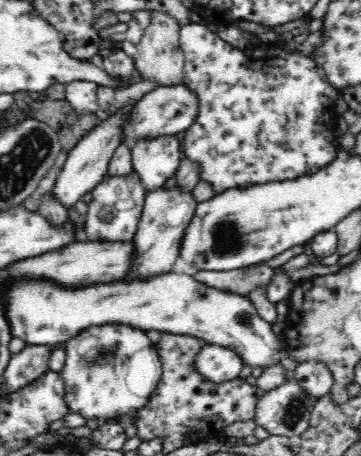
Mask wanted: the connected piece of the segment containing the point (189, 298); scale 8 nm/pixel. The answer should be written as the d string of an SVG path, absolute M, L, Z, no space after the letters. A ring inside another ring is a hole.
M170 272L150 280L132 280L132 284L124 284L121 279L114 284L100 284L86 290L60 290L58 286L48 282L24 282L10 290L8 302L8 314L14 328L12 333L14 337L25 340L28 345L63 346L66 340L70 340L88 326L124 323L144 331L154 329L163 333L190 335L207 344L226 347L241 358L244 366L252 369L268 370L272 366L278 366L280 358L285 355L282 350L283 339L279 339L274 333L273 323L264 321L246 296L210 288L186 274Z

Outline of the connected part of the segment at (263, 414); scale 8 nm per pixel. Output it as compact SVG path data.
M296 380L291 383L283 383L283 386L265 393L255 408L257 426L265 428L272 436L288 436L296 440L307 428L311 410L314 410L316 399L308 397L306 391L302 391Z

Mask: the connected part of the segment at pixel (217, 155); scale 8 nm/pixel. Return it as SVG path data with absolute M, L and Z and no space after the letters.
M190 23L181 26L179 30L179 41L181 49L185 56L183 85L196 97L198 104L198 116L194 120L194 124L186 131L183 131L184 140L182 140L182 153L184 159L192 163L196 163L200 170L200 183L208 183L214 195L223 194L230 190L241 190L257 185L264 185L270 182L285 182L295 180L304 175L317 174L323 168L328 167L335 162L340 146L338 137L336 137L336 128L334 122L337 121L338 115L335 110L336 100L340 98L338 88L330 81L326 81L326 75L322 73L322 67L314 61L311 55L304 55L300 51L290 51L285 45L277 42L261 43L259 47L252 49L238 49L228 42L218 37L218 33L208 29L206 24Z

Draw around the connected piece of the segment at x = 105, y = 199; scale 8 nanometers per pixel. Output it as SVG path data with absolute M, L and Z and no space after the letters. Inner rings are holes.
M130 172L128 177L108 177L92 190L93 201L87 206L84 234L88 242L131 242L147 196L147 191L138 181L138 175Z

